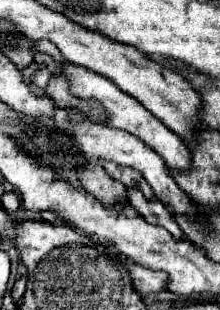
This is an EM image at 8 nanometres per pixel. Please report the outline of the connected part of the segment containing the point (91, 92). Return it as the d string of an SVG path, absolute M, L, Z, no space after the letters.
M65 63L63 69L65 69L65 73L67 73L69 81L71 81L71 91L73 91L77 97L81 97L81 99L97 99L97 101L103 103L103 107L105 107L107 113L109 113L107 125L117 127L117 129L125 129L125 131L129 131L131 135L137 135L139 139L143 139L145 143L149 143L149 147L153 147L153 151L157 151L157 153L165 159L165 165L167 165L167 167L171 167L171 169L187 169L187 167L191 167L191 151L189 151L189 147L185 145L185 141L183 141L177 133L169 131L169 129L167 129L153 113L149 113L135 97L123 93L113 81L109 81L109 79L105 79L105 77L101 77L101 75L89 71L89 69L85 69L85 67L79 67L79 65L73 65L73 63L71 63L71 65Z

